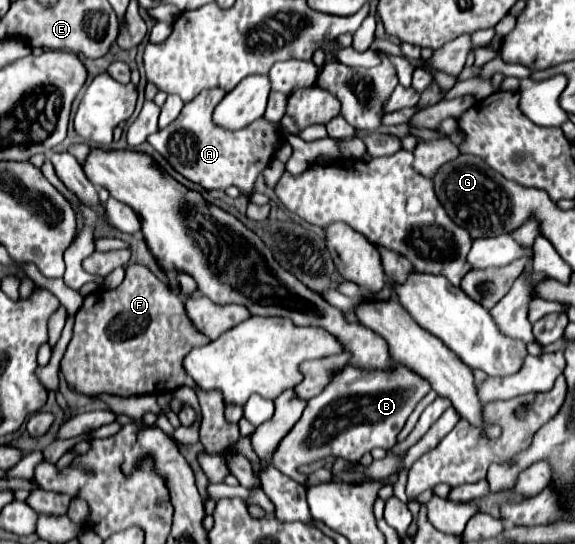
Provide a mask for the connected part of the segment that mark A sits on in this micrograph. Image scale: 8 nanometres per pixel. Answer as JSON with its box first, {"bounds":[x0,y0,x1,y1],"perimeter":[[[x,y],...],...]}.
{"bounds":[147,88,283,196],"perimeter":[[[213,88],[203,90],[195,100],[185,104],[183,112],[167,128],[151,134],[147,142],[187,180],[201,184],[205,190],[225,190],[237,186],[245,196],[251,196],[255,190],[257,176],[271,164],[277,150],[283,144],[283,134],[279,126],[269,122],[265,116],[251,122],[251,126],[239,130],[223,130],[211,122],[211,112],[223,100],[227,92]]]}

